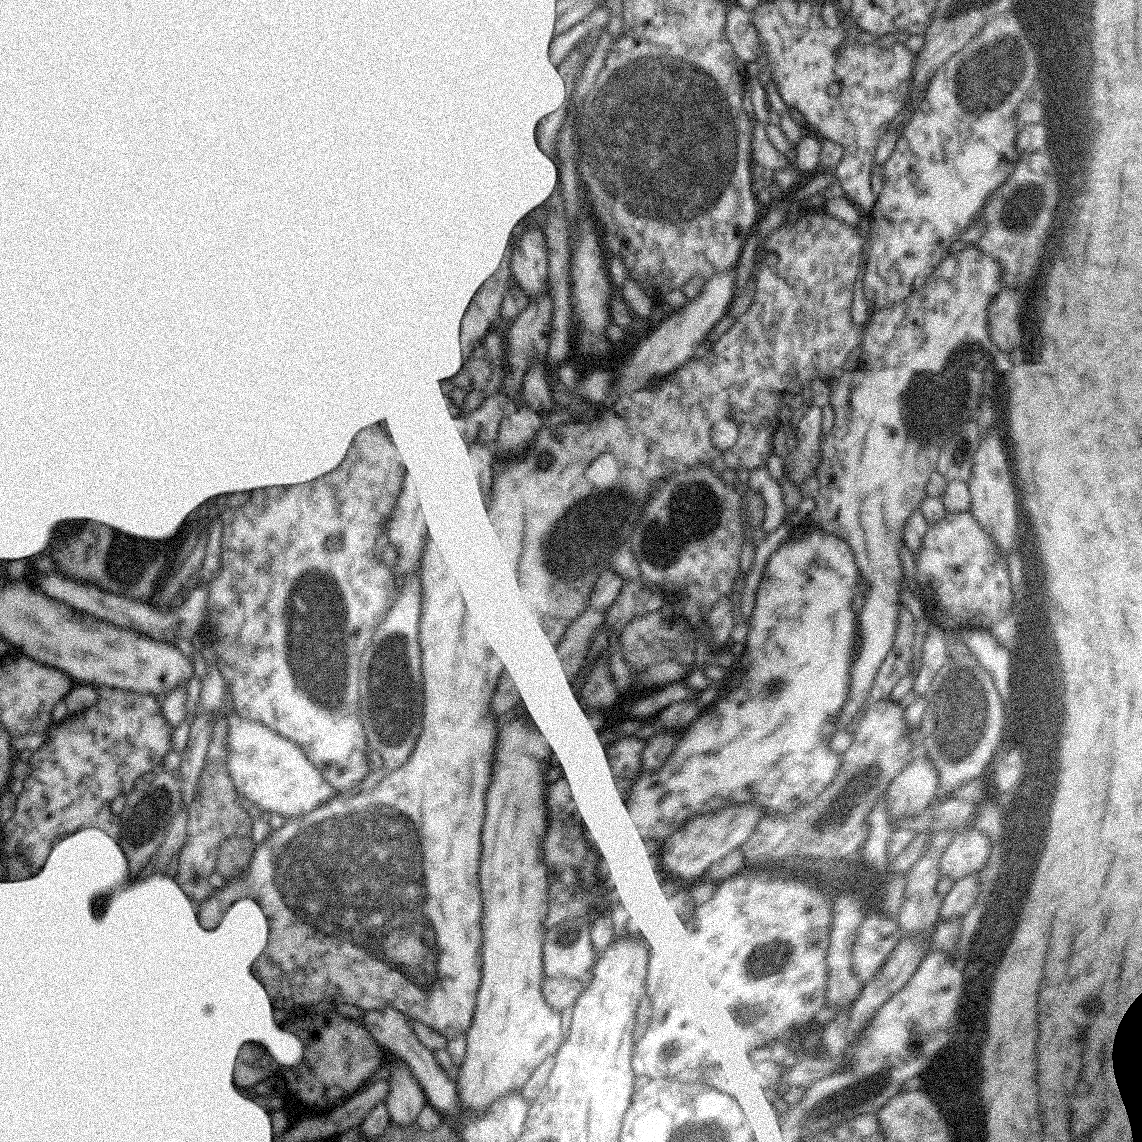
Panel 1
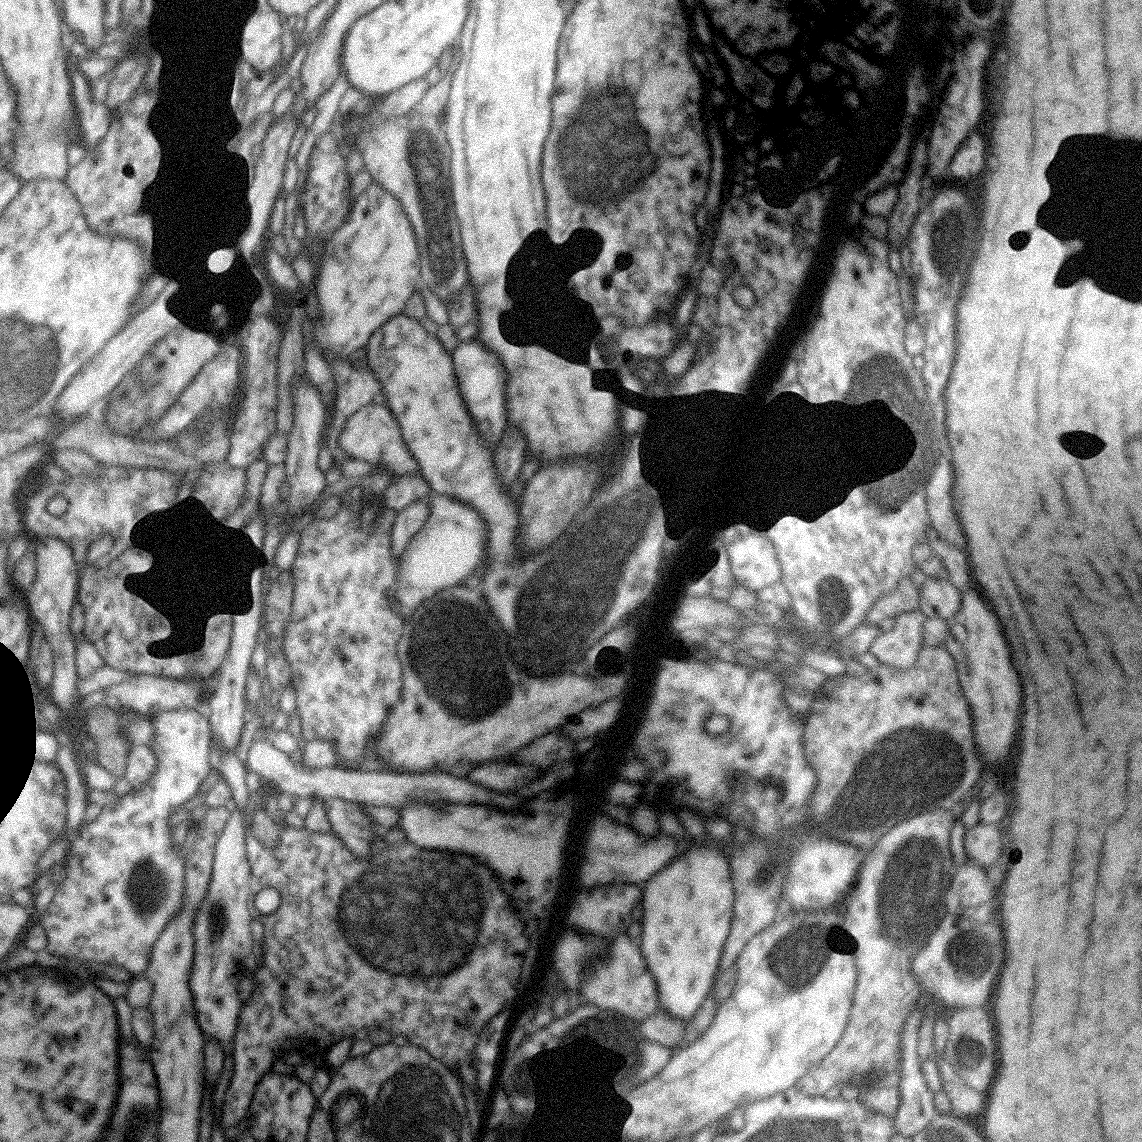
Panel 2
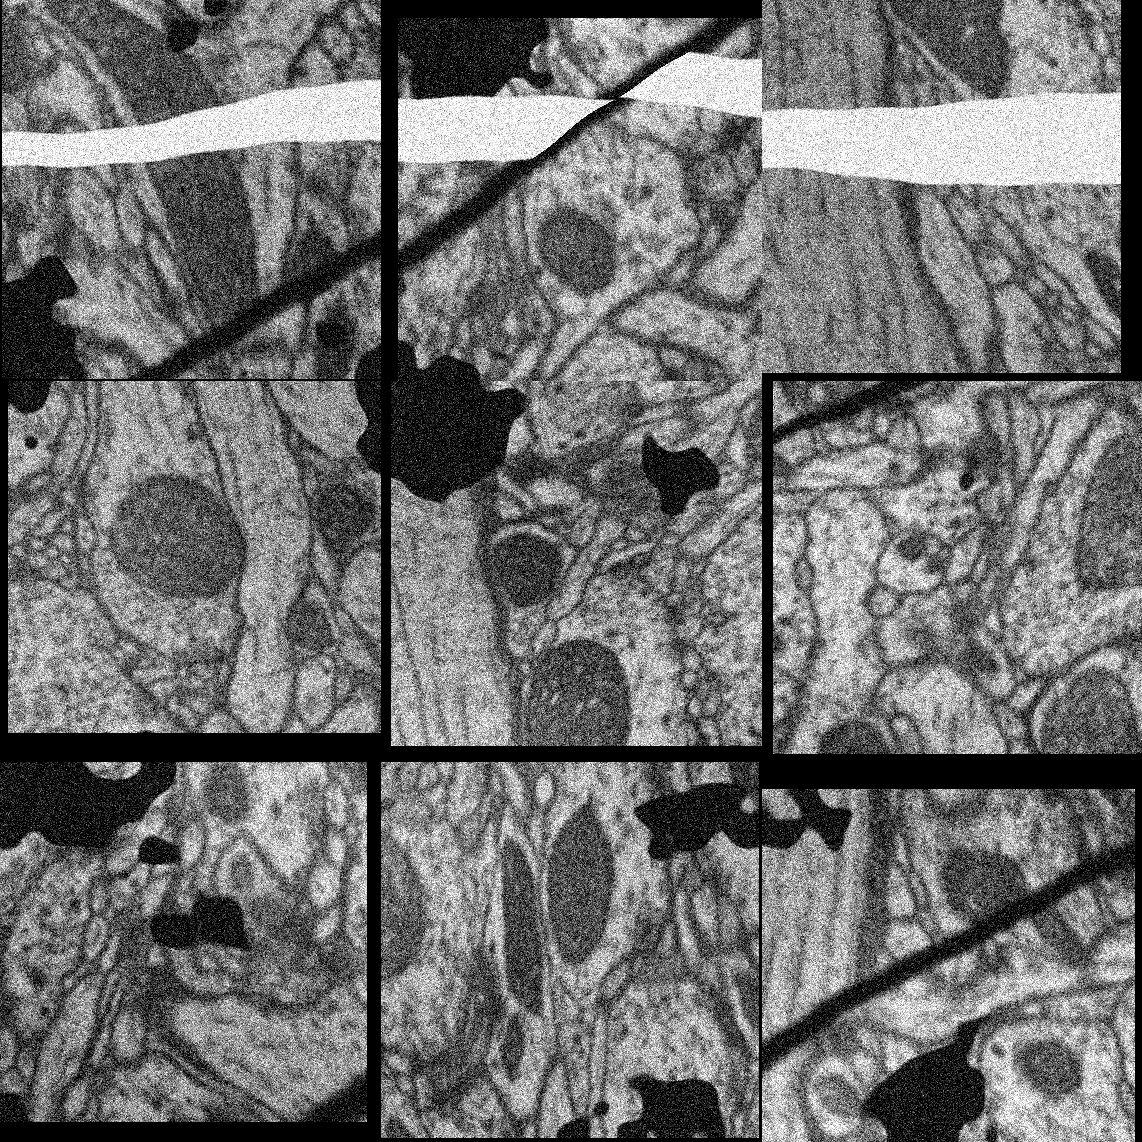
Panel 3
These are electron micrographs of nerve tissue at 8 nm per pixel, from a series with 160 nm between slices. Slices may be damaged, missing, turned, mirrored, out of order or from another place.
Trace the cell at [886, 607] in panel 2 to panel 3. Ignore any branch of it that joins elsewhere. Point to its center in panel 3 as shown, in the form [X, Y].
[1007, 240]

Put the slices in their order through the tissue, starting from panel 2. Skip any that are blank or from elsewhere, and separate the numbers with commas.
2, 3, 1

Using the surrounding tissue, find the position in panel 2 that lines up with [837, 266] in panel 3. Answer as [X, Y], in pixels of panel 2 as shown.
[1091, 627]

